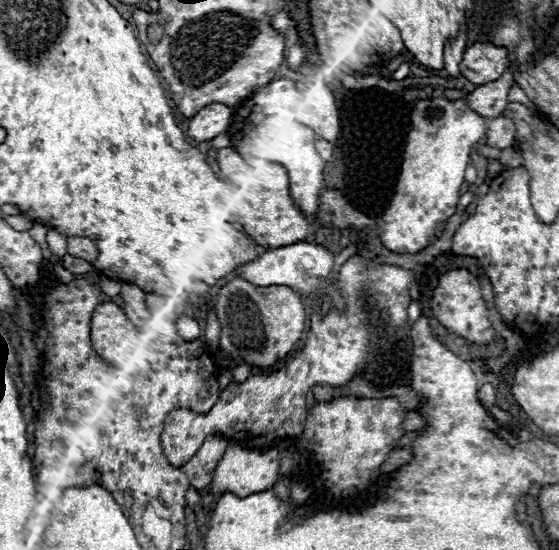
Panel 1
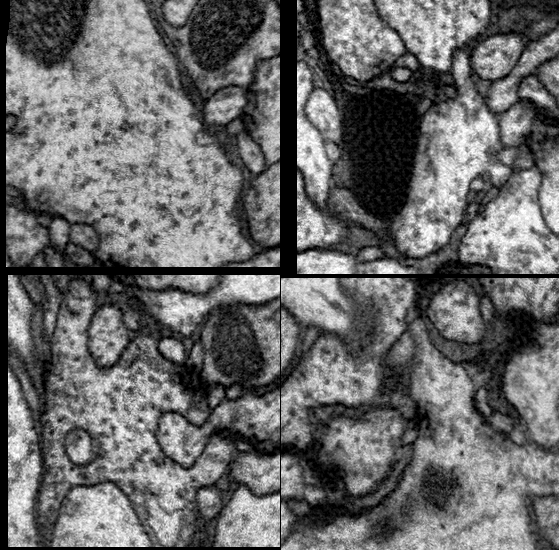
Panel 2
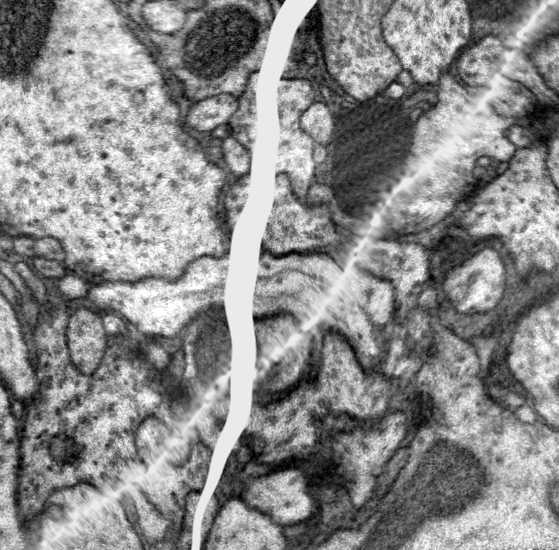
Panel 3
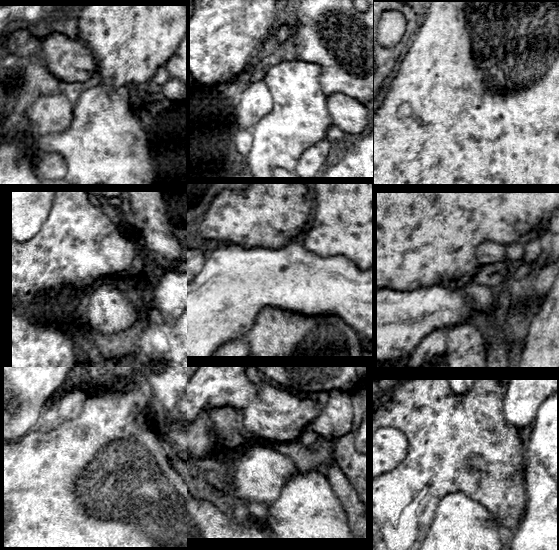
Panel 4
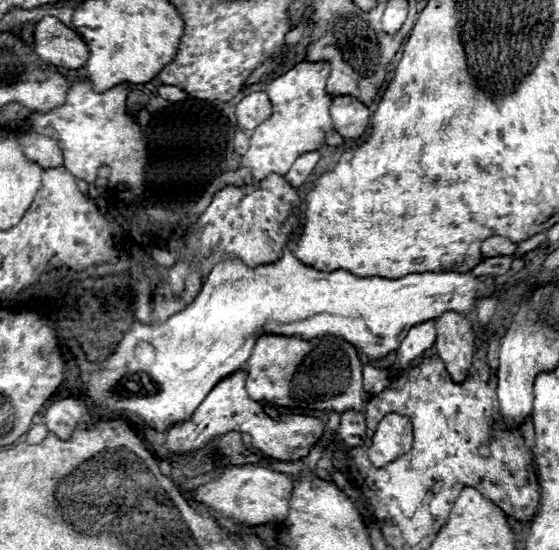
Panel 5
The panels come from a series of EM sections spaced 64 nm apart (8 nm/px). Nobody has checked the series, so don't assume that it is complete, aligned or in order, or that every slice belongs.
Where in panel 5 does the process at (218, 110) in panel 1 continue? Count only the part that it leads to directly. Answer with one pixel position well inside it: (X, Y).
(351, 120)

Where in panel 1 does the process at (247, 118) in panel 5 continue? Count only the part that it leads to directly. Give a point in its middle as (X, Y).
(317, 110)

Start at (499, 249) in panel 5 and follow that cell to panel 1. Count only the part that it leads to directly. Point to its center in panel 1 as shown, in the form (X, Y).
(79, 247)

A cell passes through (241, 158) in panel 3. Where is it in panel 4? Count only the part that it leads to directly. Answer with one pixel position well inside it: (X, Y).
(310, 162)

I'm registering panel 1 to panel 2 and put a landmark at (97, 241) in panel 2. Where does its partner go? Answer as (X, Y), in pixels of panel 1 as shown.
(92, 252)

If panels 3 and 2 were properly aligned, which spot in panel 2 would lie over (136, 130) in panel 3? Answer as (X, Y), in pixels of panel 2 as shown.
(163, 126)

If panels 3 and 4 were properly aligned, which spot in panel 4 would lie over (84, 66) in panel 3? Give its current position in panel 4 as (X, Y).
(444, 74)

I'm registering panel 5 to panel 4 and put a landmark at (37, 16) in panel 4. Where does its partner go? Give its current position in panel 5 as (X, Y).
(31, 0)

